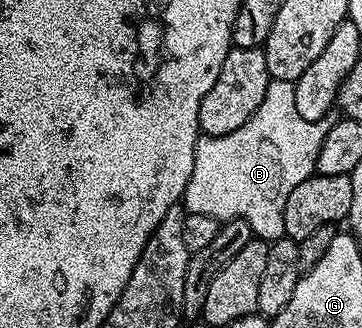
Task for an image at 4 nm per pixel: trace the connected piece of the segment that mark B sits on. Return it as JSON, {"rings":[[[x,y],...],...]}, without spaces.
{"rings":[[[269,80],[264,102],[230,135],[196,138],[194,171],[182,204],[188,213],[210,215],[217,221],[248,221],[253,234],[269,243],[284,236],[284,212],[290,191],[316,173],[318,151],[322,139],[330,131],[332,121],[311,121],[298,115],[294,107],[295,84]]]}

